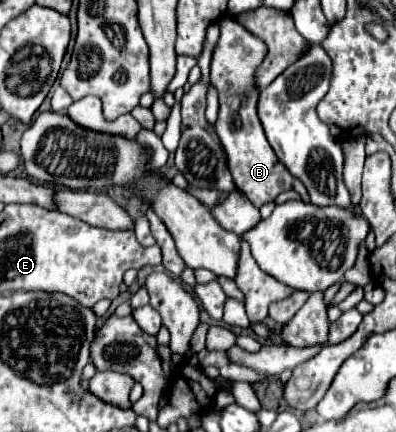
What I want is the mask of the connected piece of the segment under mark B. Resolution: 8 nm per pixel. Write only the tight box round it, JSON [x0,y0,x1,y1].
[211,16,309,208]

